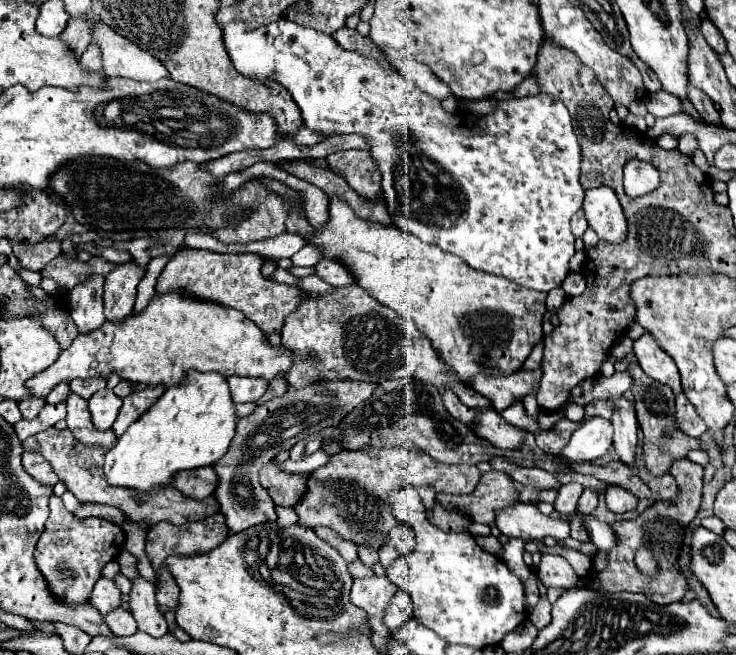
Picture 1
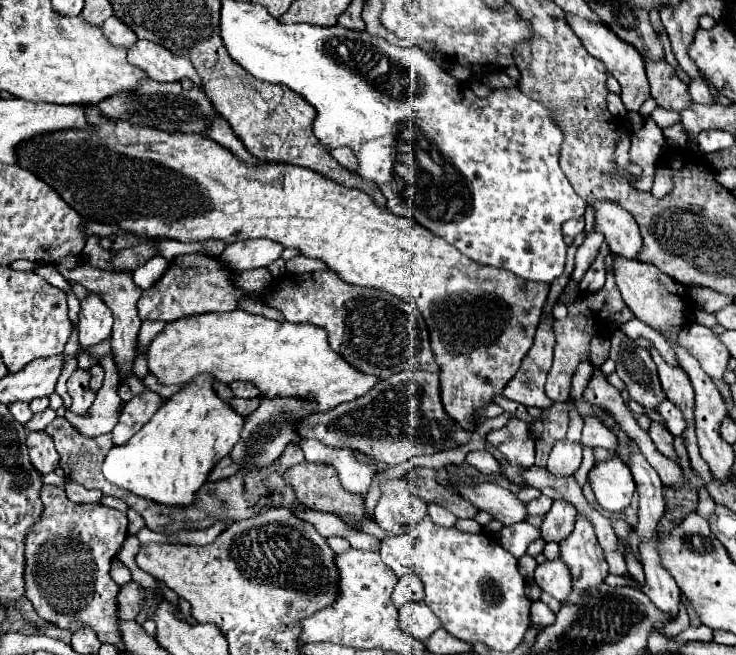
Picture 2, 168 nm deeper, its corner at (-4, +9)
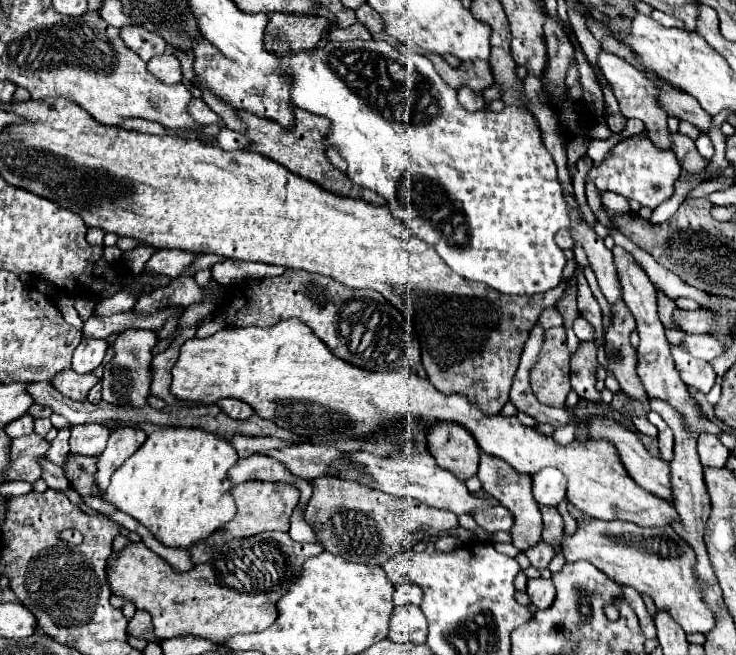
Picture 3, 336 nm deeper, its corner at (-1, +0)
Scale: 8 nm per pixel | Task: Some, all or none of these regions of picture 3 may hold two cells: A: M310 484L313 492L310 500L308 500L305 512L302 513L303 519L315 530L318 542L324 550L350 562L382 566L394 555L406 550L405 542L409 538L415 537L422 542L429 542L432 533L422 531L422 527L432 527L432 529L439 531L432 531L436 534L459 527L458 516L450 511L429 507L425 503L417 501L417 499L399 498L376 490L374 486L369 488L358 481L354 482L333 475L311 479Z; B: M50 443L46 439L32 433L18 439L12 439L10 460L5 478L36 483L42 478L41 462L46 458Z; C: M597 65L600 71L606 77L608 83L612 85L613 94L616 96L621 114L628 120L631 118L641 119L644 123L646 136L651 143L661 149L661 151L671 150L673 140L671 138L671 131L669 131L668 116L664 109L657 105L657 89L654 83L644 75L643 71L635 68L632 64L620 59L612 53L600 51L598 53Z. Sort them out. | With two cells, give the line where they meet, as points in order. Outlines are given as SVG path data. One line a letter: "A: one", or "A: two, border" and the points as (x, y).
A: one
B: one
C: one

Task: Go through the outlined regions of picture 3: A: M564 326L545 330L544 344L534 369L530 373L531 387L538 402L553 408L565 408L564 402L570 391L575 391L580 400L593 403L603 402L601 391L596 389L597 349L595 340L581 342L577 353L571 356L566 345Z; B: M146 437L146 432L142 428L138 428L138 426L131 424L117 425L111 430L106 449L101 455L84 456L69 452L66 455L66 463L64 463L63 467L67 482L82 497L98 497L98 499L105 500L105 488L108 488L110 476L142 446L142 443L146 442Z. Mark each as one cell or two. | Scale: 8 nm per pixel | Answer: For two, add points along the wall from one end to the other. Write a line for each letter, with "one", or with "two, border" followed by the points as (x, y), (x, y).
A: two, border (571, 356), (569, 361), (569, 381), (573, 389)
B: two, border (99, 456), (94, 472), (94, 480), (98, 487), (104, 490)

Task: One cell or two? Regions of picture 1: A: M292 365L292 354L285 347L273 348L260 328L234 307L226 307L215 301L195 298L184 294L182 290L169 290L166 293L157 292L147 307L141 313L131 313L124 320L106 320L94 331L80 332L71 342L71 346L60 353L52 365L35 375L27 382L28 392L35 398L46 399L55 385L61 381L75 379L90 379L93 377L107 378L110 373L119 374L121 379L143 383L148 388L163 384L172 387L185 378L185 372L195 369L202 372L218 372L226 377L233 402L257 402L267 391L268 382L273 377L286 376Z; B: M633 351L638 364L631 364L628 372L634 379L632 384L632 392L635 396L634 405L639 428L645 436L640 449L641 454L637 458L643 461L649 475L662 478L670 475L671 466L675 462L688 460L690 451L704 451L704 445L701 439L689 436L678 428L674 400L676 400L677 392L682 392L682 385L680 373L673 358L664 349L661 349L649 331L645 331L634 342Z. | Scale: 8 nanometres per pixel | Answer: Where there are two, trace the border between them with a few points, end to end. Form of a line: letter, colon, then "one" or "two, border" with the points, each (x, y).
A: two, border (226, 378), (230, 374), (260, 376), (267, 382)
B: two, border (637, 365), (651, 378), (667, 385), (675, 394)

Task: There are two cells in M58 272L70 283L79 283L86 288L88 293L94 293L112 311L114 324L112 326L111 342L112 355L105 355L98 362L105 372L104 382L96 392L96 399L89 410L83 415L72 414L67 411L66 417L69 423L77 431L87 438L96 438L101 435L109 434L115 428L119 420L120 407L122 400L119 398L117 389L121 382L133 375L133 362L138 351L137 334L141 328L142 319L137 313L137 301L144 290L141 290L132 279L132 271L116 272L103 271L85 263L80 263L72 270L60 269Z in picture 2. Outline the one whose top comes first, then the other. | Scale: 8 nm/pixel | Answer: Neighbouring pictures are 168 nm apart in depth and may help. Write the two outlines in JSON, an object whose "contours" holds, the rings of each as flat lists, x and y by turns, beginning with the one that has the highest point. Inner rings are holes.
{"contours":[[[80,263,72,270,60,269,58,272,70,283,79,283,86,288,88,293,94,293,112,311,114,324,112,326,111,342,112,360,117,368,119,381,133,375,133,362,138,351,137,334,141,328,142,319,137,313,137,301,144,290,141,290,132,279,132,271,116,272,103,271,85,263]],[[112,355,101,357,98,363,105,372,105,378,100,390,96,392,93,405,83,415,66,412,69,423,87,438,96,438,113,431,121,411,122,400,117,393,121,382]]]}

